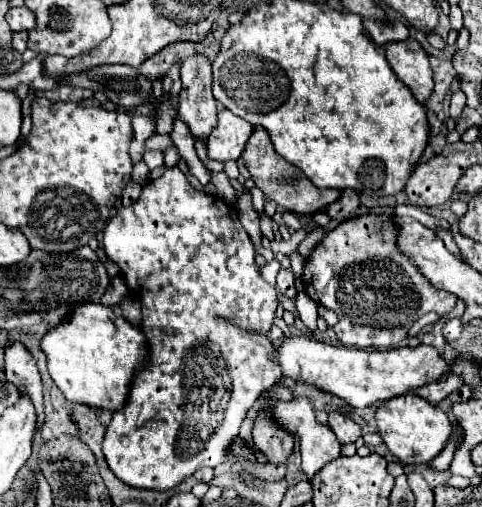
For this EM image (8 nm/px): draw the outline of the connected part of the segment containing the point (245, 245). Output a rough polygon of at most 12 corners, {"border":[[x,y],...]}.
{"border":[[179,168],[105,226],[149,348],[103,454],[227,462],[283,378],[233,206]]}

